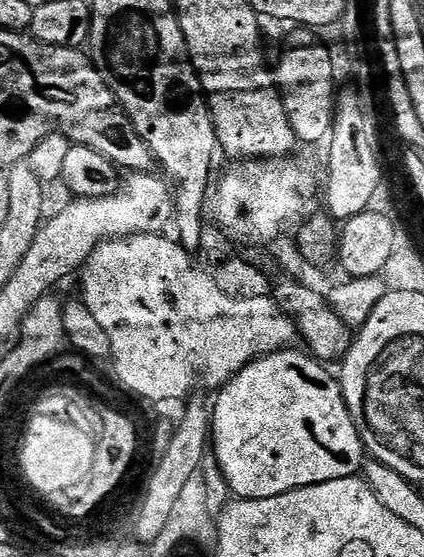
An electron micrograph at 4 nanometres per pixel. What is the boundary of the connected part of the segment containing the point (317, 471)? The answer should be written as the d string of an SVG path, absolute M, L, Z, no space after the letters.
M289 348L287 350L275 350L272 354L267 354L264 358L258 358L252 365L246 367L241 374L236 375L227 386L223 387L215 395L216 406L211 407L211 437L210 450L216 455L217 462L221 466L222 476L225 477L226 484L229 486L231 493L237 499L262 500L270 496L282 496L291 490L298 488L306 488L314 484L326 484L330 480L342 480L343 478L354 478L361 473L362 467L366 461L366 451L358 428L354 424L354 420L348 411L348 405L344 399L344 393L340 387L339 377L335 373L332 374L325 363L312 357L311 353L305 352L303 349Z

